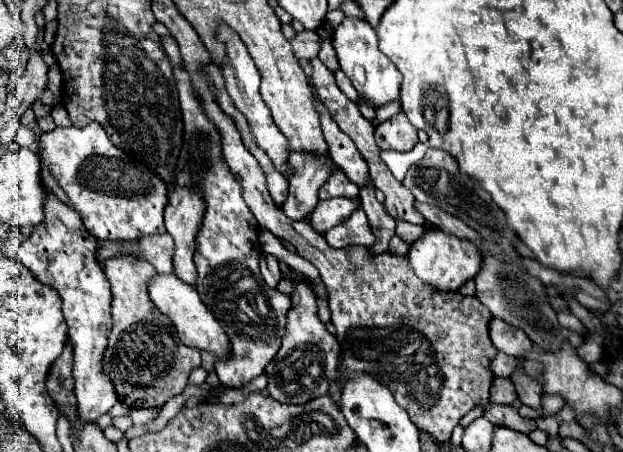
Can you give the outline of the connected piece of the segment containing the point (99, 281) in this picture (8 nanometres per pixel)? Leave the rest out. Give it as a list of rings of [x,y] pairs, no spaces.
[[[44,189],[46,193],[46,203],[44,203],[44,223],[36,225],[32,235],[28,237],[28,245],[26,241],[22,243],[22,247],[18,249],[18,259],[22,261],[22,265],[42,283],[52,285],[62,301],[64,301],[64,317],[68,323],[68,335],[74,343],[74,381],[76,381],[76,397],[78,397],[78,413],[84,421],[96,421],[102,413],[108,413],[112,409],[112,405],[118,401],[116,391],[112,381],[108,379],[106,373],[102,373],[102,357],[108,345],[108,335],[112,329],[112,321],[110,321],[110,301],[112,301],[112,293],[110,293],[110,283],[102,271],[102,267],[98,265],[96,259],[96,251],[98,251],[98,241],[96,237],[92,237],[88,233],[88,229],[84,227],[80,215],[72,209],[68,209],[68,205],[64,205],[56,195],[48,193],[48,189]]]

